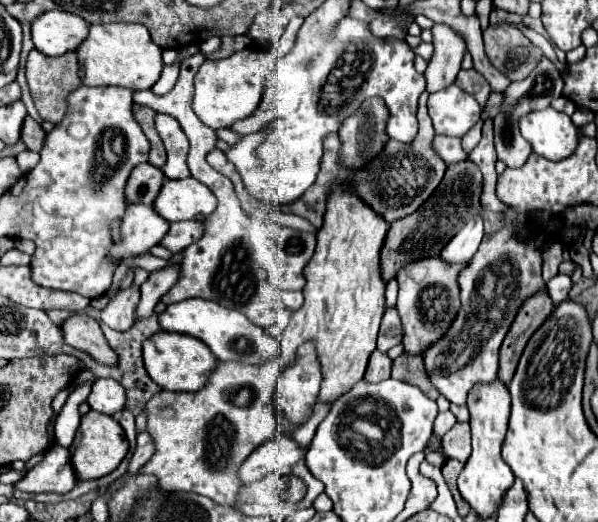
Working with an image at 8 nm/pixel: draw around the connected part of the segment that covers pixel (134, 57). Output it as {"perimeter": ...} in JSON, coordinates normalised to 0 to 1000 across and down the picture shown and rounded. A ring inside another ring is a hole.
{"perimeter":[[[184,44],[151,48],[151,63],[127,94],[134,125],[140,128],[137,159],[147,167],[197,163],[221,174],[251,170],[274,132],[271,94],[254,79],[247,56],[234,44]]]}

